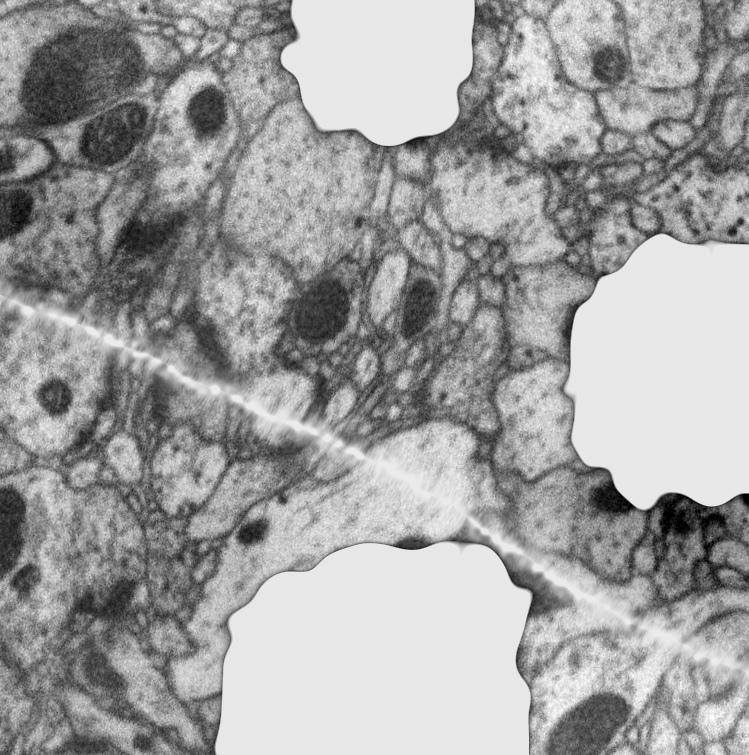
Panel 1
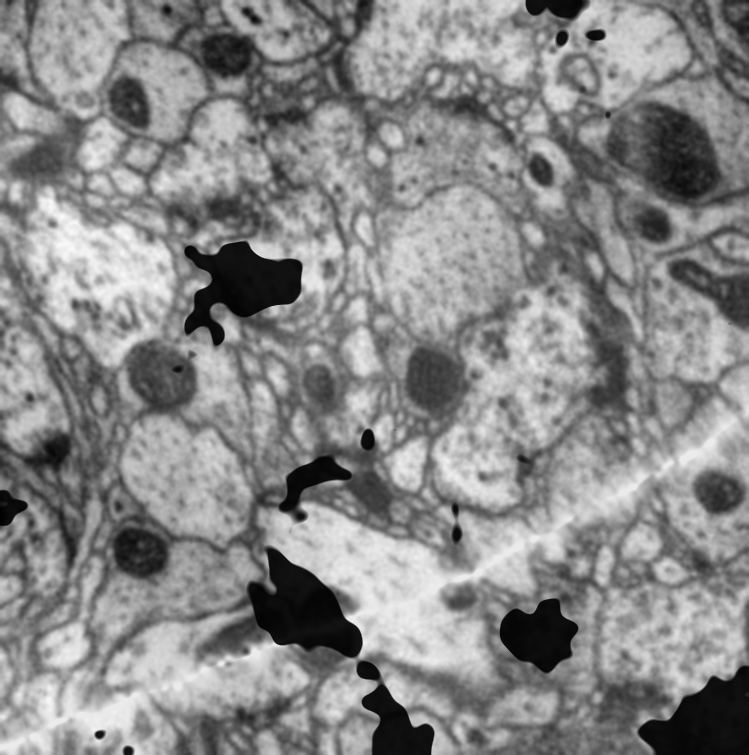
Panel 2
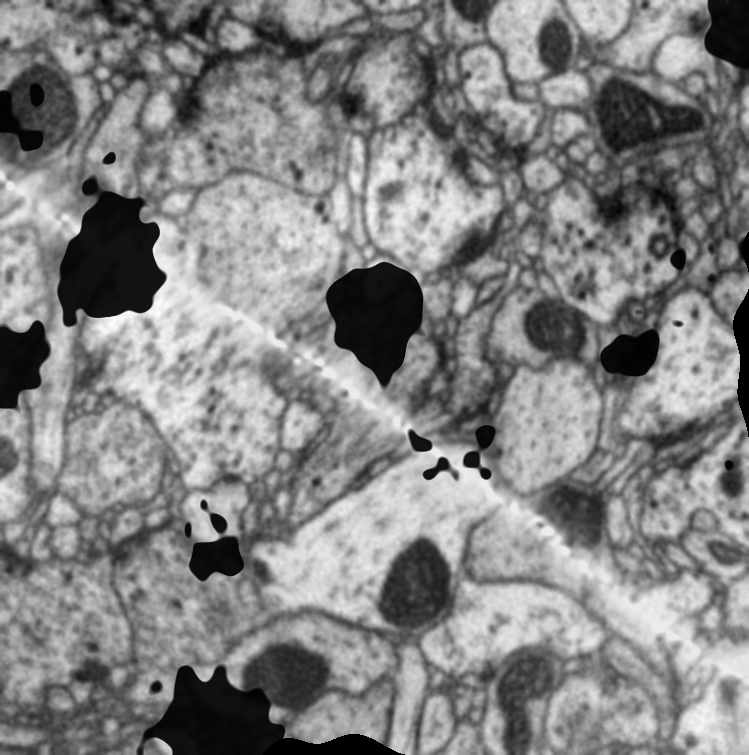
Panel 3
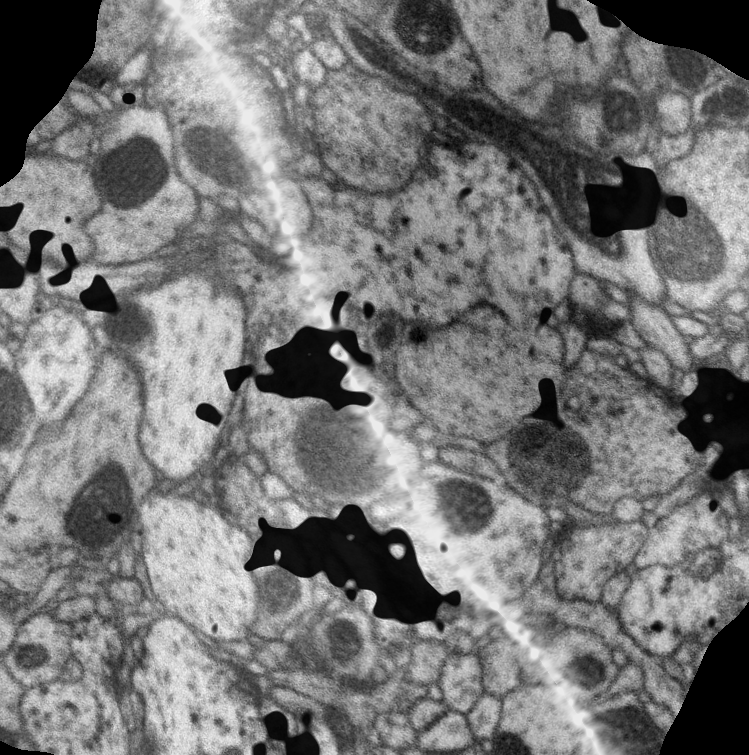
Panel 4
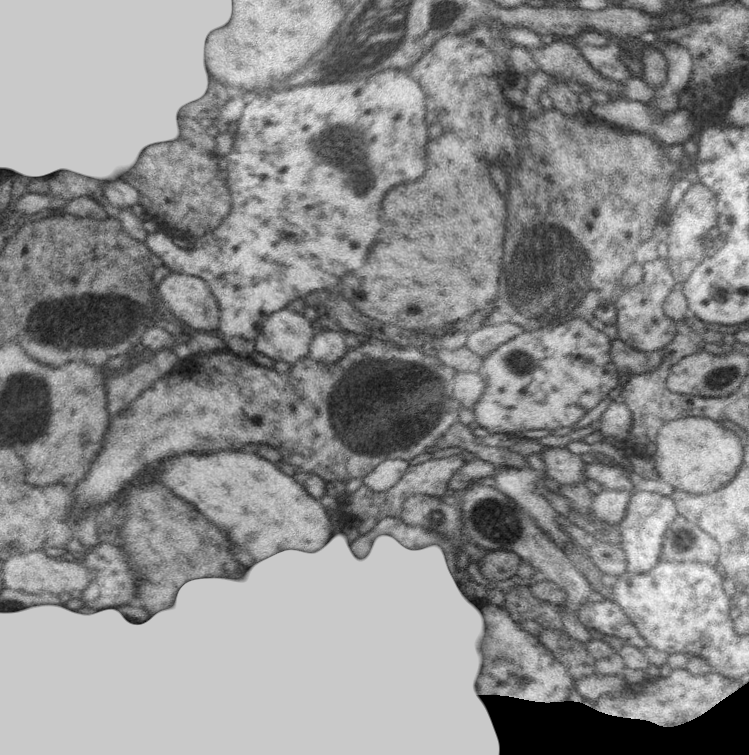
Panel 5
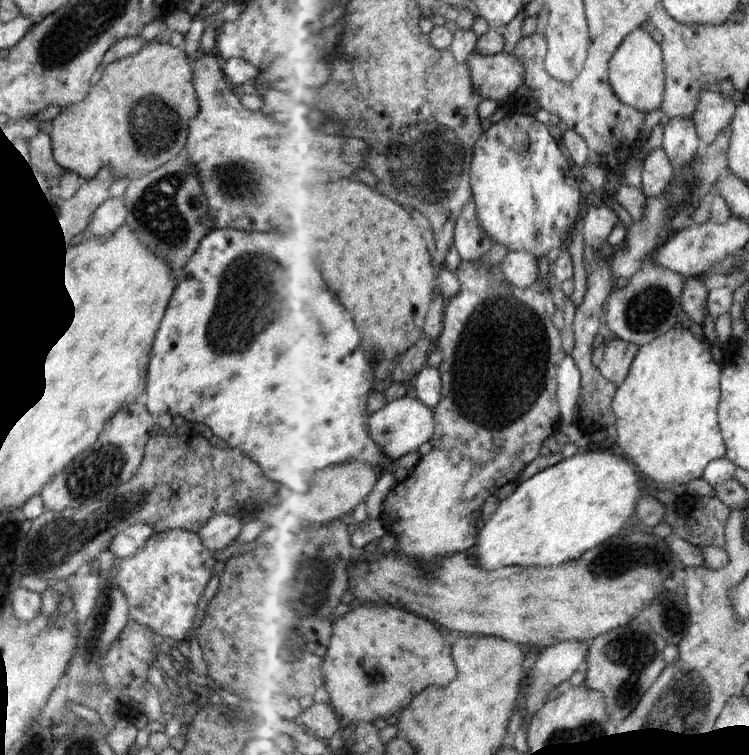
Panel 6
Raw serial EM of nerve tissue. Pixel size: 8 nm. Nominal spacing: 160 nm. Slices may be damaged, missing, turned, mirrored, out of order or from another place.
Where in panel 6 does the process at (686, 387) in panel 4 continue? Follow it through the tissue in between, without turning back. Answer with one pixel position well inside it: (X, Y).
(260, 34)

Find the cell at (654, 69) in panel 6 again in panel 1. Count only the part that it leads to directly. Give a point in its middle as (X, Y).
(589, 32)

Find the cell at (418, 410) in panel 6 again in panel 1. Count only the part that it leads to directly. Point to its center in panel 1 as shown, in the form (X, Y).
(344, 399)

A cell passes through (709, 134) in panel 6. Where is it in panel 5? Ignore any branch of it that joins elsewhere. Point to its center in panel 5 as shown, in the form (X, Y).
(685, 543)

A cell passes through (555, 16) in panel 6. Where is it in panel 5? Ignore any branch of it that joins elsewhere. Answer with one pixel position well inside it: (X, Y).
(703, 375)

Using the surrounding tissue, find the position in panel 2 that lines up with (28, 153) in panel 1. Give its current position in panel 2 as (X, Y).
(723, 244)

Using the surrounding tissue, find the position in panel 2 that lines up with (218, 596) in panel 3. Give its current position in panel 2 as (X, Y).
(490, 618)

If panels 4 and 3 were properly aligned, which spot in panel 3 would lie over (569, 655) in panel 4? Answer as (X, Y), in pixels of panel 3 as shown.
(462, 20)

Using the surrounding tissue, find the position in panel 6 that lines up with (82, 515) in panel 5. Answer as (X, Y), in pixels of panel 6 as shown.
(482, 653)

